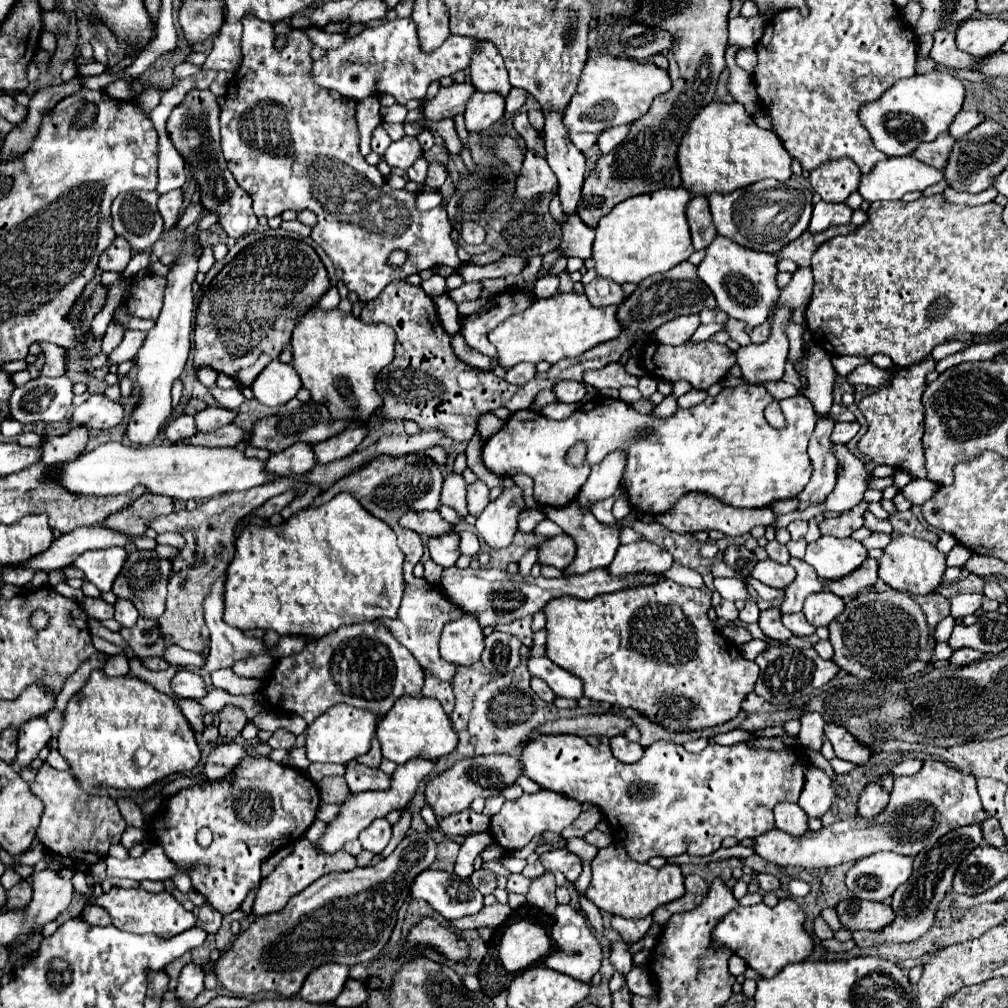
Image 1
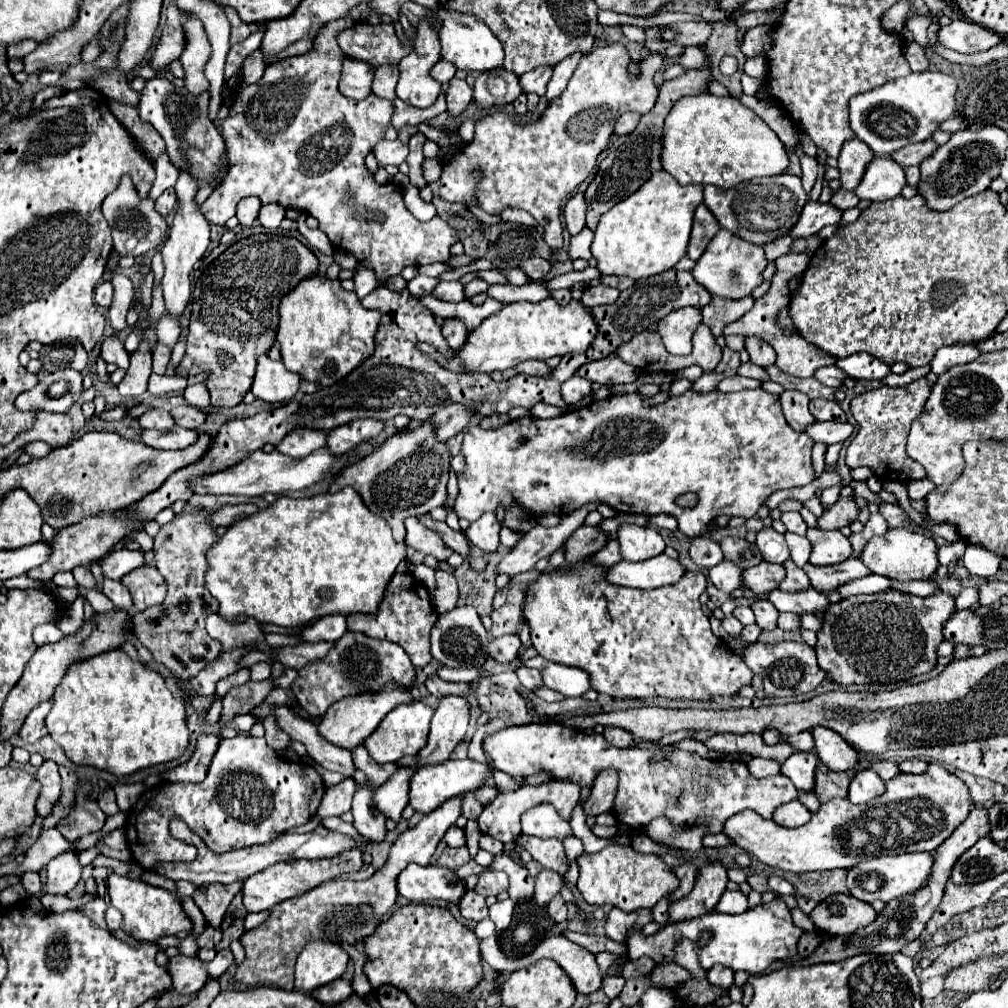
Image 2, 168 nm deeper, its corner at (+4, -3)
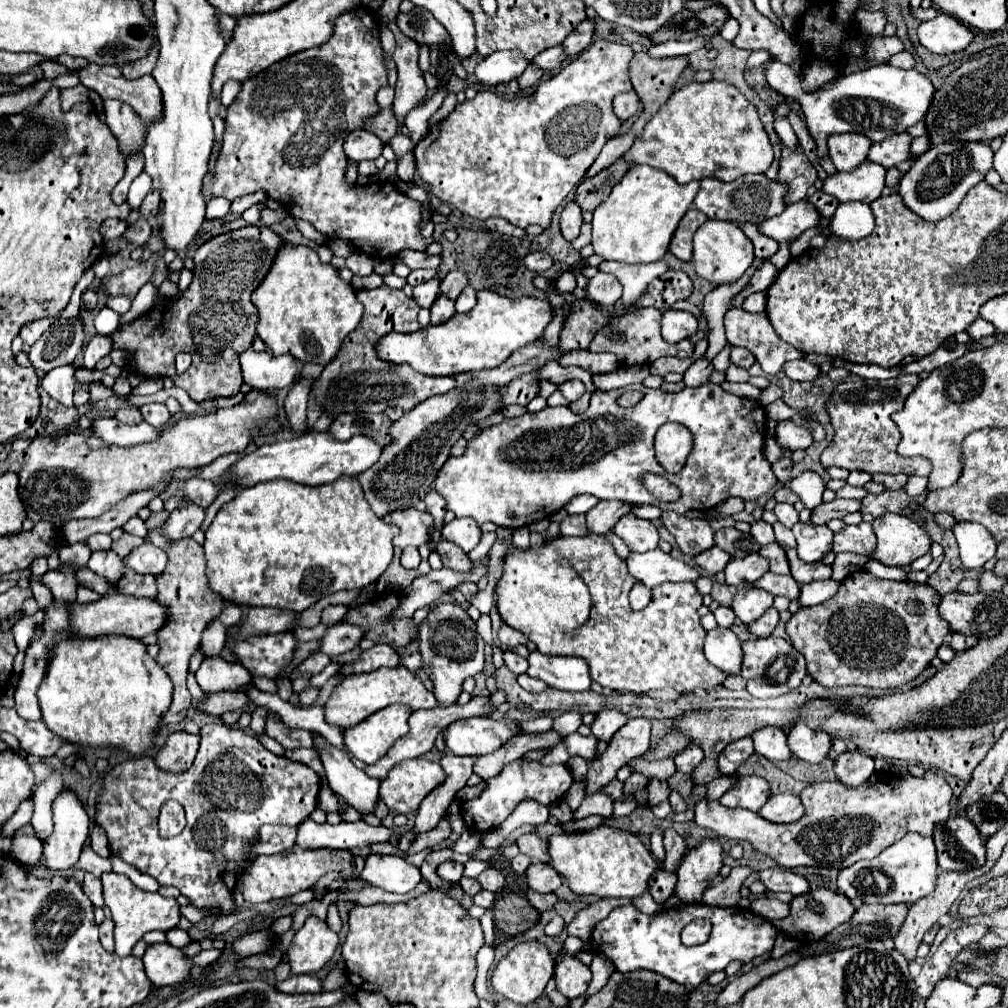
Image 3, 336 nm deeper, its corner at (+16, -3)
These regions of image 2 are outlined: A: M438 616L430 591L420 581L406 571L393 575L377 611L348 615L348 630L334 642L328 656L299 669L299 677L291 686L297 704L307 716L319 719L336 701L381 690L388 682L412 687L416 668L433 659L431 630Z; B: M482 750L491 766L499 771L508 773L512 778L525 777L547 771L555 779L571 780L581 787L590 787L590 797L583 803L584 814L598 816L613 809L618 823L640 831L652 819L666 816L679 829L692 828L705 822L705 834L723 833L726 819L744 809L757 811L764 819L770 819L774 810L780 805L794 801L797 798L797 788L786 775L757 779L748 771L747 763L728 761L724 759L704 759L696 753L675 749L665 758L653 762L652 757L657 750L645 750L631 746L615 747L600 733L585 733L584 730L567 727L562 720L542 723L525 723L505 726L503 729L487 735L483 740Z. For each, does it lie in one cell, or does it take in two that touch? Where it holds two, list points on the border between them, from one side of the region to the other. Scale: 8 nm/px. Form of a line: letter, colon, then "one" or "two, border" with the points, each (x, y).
A: two, border (348, 630), (395, 642), (405, 652), (415, 668)
B: two, border (591, 788), (593, 779), (604, 768), (612, 767), (618, 775), (613, 808)

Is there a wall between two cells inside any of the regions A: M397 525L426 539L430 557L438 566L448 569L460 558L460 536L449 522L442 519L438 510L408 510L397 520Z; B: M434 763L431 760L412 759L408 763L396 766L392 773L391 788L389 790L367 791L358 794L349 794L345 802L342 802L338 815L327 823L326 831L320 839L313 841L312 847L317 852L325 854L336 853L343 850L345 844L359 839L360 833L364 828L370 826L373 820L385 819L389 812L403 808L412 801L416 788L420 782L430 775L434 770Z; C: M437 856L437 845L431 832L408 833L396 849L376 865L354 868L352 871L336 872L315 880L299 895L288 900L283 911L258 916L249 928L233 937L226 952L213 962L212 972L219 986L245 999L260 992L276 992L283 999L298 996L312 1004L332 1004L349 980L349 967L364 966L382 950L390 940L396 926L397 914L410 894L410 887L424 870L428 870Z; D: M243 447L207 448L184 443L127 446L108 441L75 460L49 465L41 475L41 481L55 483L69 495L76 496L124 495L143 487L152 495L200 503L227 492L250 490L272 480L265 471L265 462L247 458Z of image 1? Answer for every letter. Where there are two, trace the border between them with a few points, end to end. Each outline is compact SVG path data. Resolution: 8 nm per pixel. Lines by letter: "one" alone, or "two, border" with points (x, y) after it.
A: two, border (452, 530), (438, 535), (425, 538)
B: one
C: two, border (348, 967), (335, 962), (324, 963), (305, 979), (298, 995)
D: one

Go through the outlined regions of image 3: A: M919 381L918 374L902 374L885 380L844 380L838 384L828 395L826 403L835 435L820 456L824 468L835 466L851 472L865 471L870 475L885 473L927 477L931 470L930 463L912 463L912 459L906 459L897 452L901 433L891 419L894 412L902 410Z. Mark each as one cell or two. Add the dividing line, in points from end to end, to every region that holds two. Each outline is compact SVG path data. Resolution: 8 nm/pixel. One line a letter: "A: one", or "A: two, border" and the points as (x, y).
A: one

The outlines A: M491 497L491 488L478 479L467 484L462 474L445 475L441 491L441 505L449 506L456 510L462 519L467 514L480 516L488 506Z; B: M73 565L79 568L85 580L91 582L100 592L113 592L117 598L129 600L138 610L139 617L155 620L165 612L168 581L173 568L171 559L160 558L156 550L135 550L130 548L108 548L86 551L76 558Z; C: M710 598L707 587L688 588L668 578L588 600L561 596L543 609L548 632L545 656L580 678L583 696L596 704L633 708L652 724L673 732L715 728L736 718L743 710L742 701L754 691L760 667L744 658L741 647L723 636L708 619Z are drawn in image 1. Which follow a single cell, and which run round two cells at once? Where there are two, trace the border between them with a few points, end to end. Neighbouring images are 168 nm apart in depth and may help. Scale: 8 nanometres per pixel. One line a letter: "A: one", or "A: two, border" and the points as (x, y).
A: two, border (468, 484), (466, 486), (466, 509), (469, 513)
B: two, border (129, 550), (119, 572), (111, 583), (111, 590)
C: one

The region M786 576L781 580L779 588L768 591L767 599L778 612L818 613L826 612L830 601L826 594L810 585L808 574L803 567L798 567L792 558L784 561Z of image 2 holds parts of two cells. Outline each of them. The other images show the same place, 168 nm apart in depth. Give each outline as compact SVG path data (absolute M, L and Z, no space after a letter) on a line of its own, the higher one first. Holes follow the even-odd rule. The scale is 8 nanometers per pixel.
M792 558L784 561L783 567L785 567L786 576L781 580L779 588L782 591L801 591L801 589L811 587L808 574L803 571L803 567L798 567Z
M812 586L794 592L773 588L772 591L768 591L767 596L768 601L776 607L778 612L823 613L830 605L826 594L814 589Z

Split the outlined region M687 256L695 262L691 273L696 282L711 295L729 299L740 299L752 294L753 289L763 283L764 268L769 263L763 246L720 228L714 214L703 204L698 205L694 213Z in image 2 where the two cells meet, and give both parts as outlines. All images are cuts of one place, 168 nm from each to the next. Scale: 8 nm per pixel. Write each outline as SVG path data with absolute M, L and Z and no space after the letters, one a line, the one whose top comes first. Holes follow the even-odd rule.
M700 204L696 208L693 217L693 226L690 232L689 245L687 247L687 256L696 262L704 253L712 237L718 233L720 225L709 211L706 205Z
M720 228L708 243L700 259L695 262L691 273L696 282L704 286L711 295L740 299L752 294L753 289L763 283L763 272L768 263L763 246L742 239L728 229Z

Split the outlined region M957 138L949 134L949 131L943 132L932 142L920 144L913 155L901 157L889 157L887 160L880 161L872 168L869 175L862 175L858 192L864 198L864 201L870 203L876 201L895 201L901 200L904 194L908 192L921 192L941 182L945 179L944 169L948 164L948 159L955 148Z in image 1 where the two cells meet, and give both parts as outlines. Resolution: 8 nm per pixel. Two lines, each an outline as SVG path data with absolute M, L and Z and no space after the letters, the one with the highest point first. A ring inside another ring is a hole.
M949 131L943 132L932 142L920 144L913 156L921 163L929 164L937 170L946 169L948 159L955 148L957 138L949 134Z
M913 155L901 157L889 157L887 160L880 161L872 168L869 175L862 175L858 192L864 198L864 201L870 203L876 201L895 201L901 200L904 194L908 192L921 192L941 182L945 179L943 170L937 170L929 164L921 163Z

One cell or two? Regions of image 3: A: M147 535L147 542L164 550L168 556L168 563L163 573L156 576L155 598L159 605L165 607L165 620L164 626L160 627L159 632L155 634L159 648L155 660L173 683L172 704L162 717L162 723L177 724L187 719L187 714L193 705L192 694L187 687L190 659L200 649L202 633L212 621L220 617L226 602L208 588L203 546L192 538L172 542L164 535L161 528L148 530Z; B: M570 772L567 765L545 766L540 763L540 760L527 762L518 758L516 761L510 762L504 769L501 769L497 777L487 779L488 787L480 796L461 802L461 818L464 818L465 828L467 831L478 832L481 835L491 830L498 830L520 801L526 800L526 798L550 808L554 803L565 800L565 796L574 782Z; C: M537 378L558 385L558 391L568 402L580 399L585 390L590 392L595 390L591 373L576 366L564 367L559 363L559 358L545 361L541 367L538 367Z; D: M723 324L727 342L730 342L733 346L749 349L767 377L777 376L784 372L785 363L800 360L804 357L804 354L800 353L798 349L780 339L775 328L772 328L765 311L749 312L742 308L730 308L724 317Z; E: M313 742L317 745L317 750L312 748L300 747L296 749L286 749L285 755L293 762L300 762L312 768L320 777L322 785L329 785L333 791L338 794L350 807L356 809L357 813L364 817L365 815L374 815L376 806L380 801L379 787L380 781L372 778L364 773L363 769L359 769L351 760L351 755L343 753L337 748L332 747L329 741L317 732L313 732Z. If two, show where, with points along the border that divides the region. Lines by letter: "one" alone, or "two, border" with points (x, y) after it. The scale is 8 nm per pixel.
A: one
B: one
C: two, border (558, 386), (564, 381), (575, 378), (584, 385), (585, 389)
D: one
E: two, border (317, 749), (323, 767), (328, 784)

